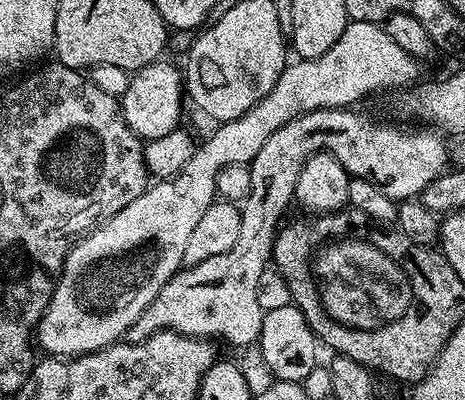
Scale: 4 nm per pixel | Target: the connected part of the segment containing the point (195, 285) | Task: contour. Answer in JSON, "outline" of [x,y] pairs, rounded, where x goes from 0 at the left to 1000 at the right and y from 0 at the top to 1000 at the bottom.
{"outline":[[[718,268],[716,273],[690,273],[673,283],[656,283],[647,293],[639,293],[630,303],[622,303],[622,313],[604,313],[604,323],[596,323],[596,333],[587,333],[587,343],[578,343],[578,353],[570,353],[570,365],[553,380],[553,393],[544,393],[544,403],[535,410],[540,420],[540,440],[544,443],[544,473],[535,483],[531,505],[520,510],[518,525],[523,540],[518,543],[518,583],[510,613],[501,613],[501,623],[492,623],[484,633],[467,633],[458,643],[449,643],[441,653],[432,653],[413,668],[396,665],[383,678],[368,700],[357,708],[346,723],[346,733],[338,733],[338,743],[320,763],[320,773],[312,773],[312,783],[303,783],[303,793],[295,793],[295,803],[286,803],[282,820],[273,825],[269,840],[275,858],[301,858],[320,843],[329,843],[342,828],[387,828],[391,838],[413,838],[417,848],[449,848],[456,853],[471,853],[480,845],[484,855],[499,858],[512,873],[531,873],[542,863],[555,860],[557,835],[561,833],[561,803],[566,800],[566,780],[570,775],[568,760],[557,760],[557,695],[566,688],[566,675],[572,673],[574,658],[585,655],[587,630],[591,625],[591,590],[600,585],[600,570],[611,555],[613,540],[609,535],[617,528],[617,515],[628,515],[634,493],[634,465],[639,463],[639,443],[647,443],[647,423],[656,413],[656,403],[669,388],[680,388],[686,378],[705,378],[708,385],[725,393],[735,408],[738,420],[746,435],[768,448],[791,448],[819,468],[828,485],[845,500],[865,503],[871,498],[888,498],[908,490],[910,478],[929,458],[944,438],[963,425],[966,418],[966,358],[942,325],[929,323],[918,313],[892,313],[884,330],[875,330],[867,318],[847,318],[841,308],[822,308],[815,298],[796,298],[789,288],[778,288],[776,280],[763,278],[772,273],[740,273],[735,268]]]}

